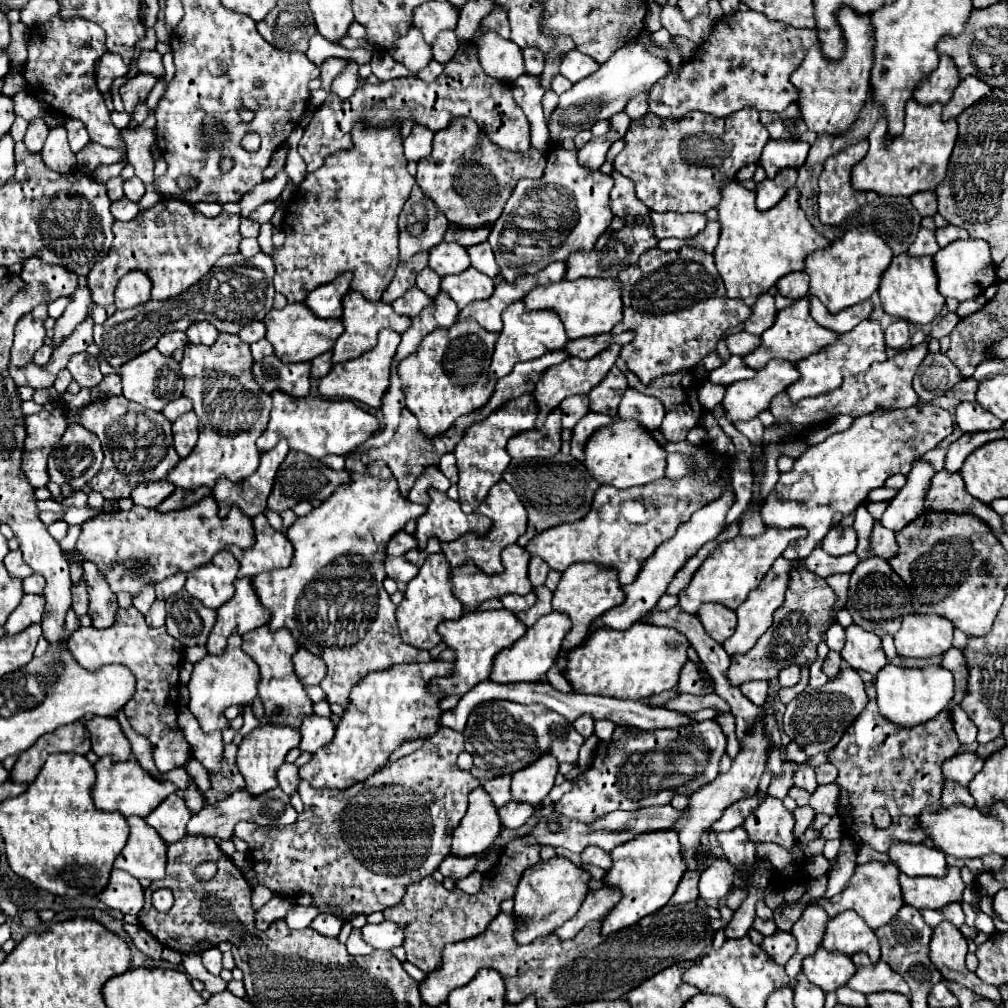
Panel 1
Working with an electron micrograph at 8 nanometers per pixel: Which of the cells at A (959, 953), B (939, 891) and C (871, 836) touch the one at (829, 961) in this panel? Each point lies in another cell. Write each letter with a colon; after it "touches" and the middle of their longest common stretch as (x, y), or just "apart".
A: apart
B: apart
C: apart

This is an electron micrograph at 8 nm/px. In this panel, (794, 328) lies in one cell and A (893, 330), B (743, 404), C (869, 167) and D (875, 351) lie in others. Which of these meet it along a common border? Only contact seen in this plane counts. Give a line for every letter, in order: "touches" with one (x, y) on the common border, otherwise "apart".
A: apart
B: touches (776, 358)
C: apart
D: touches (818, 352)

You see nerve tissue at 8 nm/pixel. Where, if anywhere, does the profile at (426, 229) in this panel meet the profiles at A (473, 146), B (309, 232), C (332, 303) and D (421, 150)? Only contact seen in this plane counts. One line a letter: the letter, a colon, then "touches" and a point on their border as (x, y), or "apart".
A: touches (433, 203)
B: touches (398, 225)
C: apart
D: apart

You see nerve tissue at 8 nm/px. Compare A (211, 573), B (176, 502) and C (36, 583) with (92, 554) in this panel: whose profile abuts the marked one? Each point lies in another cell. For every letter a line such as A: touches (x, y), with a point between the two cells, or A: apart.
A: touches (208, 562)
B: touches (182, 508)
C: apart

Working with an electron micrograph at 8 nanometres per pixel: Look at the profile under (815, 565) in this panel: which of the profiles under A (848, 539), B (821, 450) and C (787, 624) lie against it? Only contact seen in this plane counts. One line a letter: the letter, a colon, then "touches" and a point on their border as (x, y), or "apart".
A: touches (833, 554)
B: touches (812, 551)
C: touches (812, 571)

